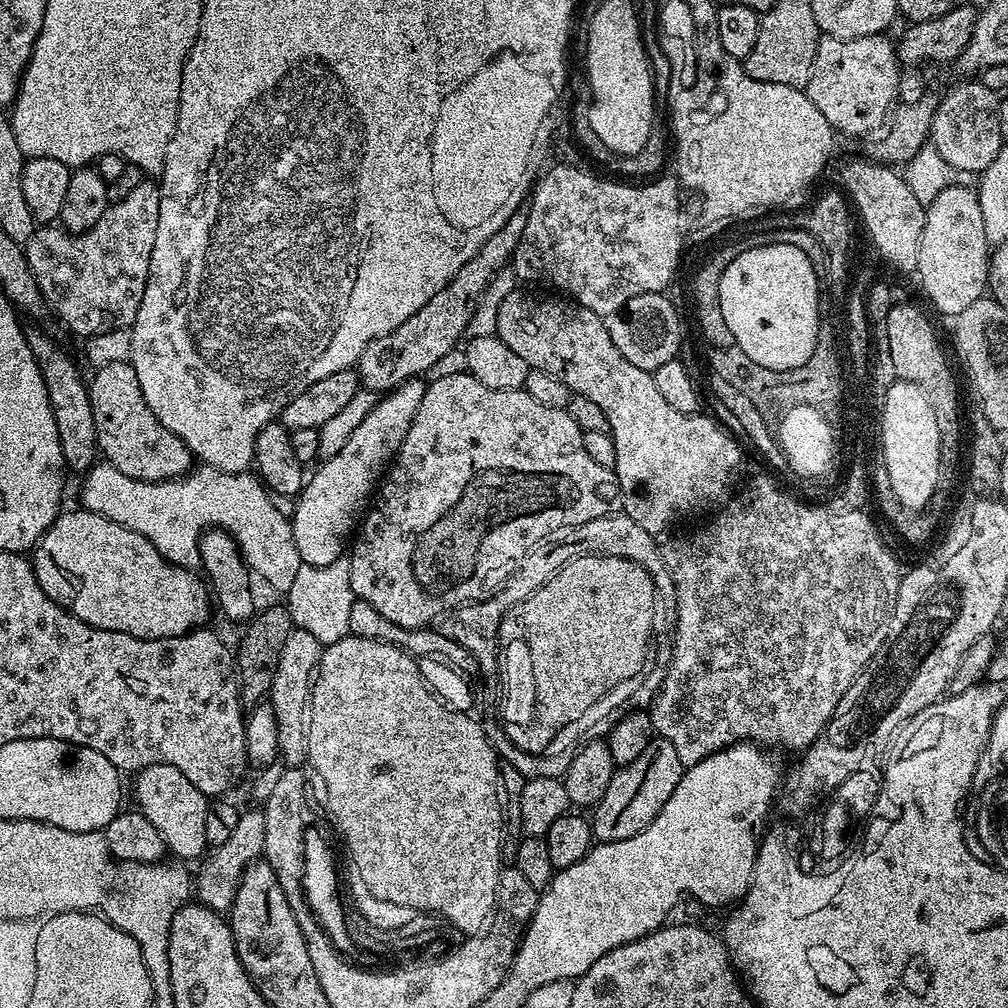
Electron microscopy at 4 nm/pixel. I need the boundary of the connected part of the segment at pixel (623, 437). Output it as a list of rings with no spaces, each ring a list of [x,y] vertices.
[[[523,290],[506,294],[506,302],[502,302],[498,310],[496,335],[506,342],[506,346],[510,346],[510,350],[514,350],[514,354],[520,355],[529,368],[554,374],[558,382],[566,382],[571,392],[590,398],[606,414],[616,451],[614,471],[620,484],[618,500],[621,505],[624,503],[623,515],[634,518],[642,530],[661,534],[675,520],[699,508],[708,508],[711,504],[723,505],[733,495],[740,467],[744,464],[744,452],[739,442],[730,433],[723,432],[708,416],[674,410],[674,406],[658,394],[652,373],[622,358],[618,346],[614,346],[614,341],[610,339],[605,317],[594,314],[594,310],[586,310],[571,298],[556,296],[535,296]]]

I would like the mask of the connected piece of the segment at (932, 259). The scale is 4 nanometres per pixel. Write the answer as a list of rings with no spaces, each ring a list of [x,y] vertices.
[[[960,182],[949,186],[925,207],[922,242],[918,242],[918,262],[914,269],[915,275],[920,275],[920,284],[924,287],[929,302],[948,318],[962,314],[962,310],[966,310],[970,302],[981,299],[988,286],[990,246],[986,242],[986,230],[982,226],[982,206],[978,206],[976,188],[963,186]]]

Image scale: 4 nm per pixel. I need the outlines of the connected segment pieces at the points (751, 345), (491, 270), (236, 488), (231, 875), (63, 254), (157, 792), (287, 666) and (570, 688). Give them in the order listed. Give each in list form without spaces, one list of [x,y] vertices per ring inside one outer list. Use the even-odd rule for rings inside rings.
[[[767,244],[737,251],[726,270],[722,270],[718,282],[718,302],[722,306],[722,318],[726,318],[726,326],[730,326],[732,344],[741,348],[746,358],[754,358],[758,366],[766,366],[770,370],[790,371],[802,366],[802,362],[806,362],[814,352],[818,338],[820,288],[822,281],[815,276],[810,258],[806,258],[798,246]]]
[[[519,203],[514,214],[483,243],[479,254],[470,258],[458,270],[458,274],[434,294],[418,313],[406,318],[406,322],[390,330],[390,334],[374,338],[374,342],[370,342],[366,350],[362,350],[358,371],[361,385],[367,391],[387,394],[408,380],[423,377],[430,370],[430,366],[438,362],[438,358],[450,354],[450,350],[454,350],[465,339],[468,322],[477,308],[481,294],[492,281],[494,274],[511,263],[513,252],[521,241],[523,231],[526,230],[528,217],[529,203]]]
[[[97,462],[83,477],[84,485],[80,488],[83,507],[89,512],[102,514],[110,522],[118,522],[118,526],[126,526],[138,534],[142,534],[171,564],[180,568],[195,569],[200,563],[198,542],[205,529],[222,528],[237,542],[244,555],[244,561],[249,569],[258,577],[261,576],[272,588],[277,588],[280,594],[286,594],[297,577],[300,566],[298,546],[294,542],[292,526],[287,515],[280,513],[267,488],[255,475],[248,472],[219,472],[217,468],[207,466],[197,467],[187,474],[176,477],[175,480],[135,480],[122,474],[113,464]]]
[[[252,806],[249,812],[240,812],[238,826],[234,826],[230,838],[222,842],[222,846],[211,849],[206,859],[199,865],[200,873],[194,876],[194,896],[199,903],[210,910],[224,914],[229,911],[236,897],[238,886],[244,877],[244,871],[249,864],[255,864],[264,854],[264,839],[266,838],[266,818],[259,807]]]
[[[151,180],[139,183],[126,196],[113,201],[90,230],[71,234],[56,224],[39,227],[24,245],[30,270],[42,290],[45,303],[76,334],[89,338],[108,331],[129,329],[136,320],[149,277],[150,254],[158,228],[159,185]]]
[[[173,764],[146,766],[142,771],[135,773],[134,780],[135,807],[143,816],[150,818],[150,822],[154,822],[154,826],[162,834],[165,849],[171,855],[173,852],[177,861],[199,861],[208,848],[206,814],[210,807],[209,797],[201,794],[198,786],[194,786],[194,782],[190,782],[190,778],[186,778],[186,774],[182,774],[182,770],[178,770]]]
[[[293,627],[282,642],[282,654],[278,654],[278,670],[274,670],[274,682],[270,693],[272,709],[276,711],[276,721],[280,731],[280,751],[289,765],[301,763],[302,749],[306,744],[306,713],[312,699],[312,681],[320,663],[322,645],[309,630]]]
[[[580,556],[577,560],[571,560],[570,563],[564,564],[558,569],[554,578],[550,578],[550,582],[546,582],[537,592],[528,596],[526,619],[530,622],[529,628],[540,628],[540,632],[544,632],[544,645],[540,644],[540,648],[536,648],[536,652],[540,652],[540,700],[544,700],[544,704],[548,704],[548,726],[527,728],[527,732],[524,734],[516,734],[517,745],[512,749],[513,756],[516,761],[521,762],[518,765],[519,769],[527,779],[534,777],[559,779],[563,777],[572,761],[572,754],[583,742],[605,737],[625,714],[645,709],[655,701],[672,659],[672,638],[674,635],[664,627],[669,621],[669,616],[667,616],[667,612],[656,606],[656,602],[657,592],[654,590],[654,582],[650,578],[650,574],[646,574],[646,570],[642,566],[638,566],[638,562],[626,558],[614,558],[613,556]]]

